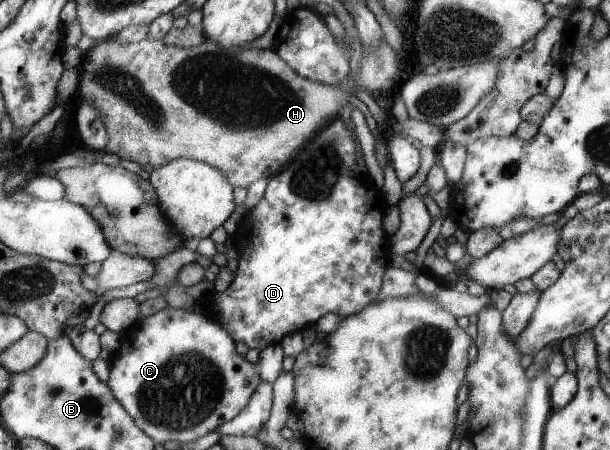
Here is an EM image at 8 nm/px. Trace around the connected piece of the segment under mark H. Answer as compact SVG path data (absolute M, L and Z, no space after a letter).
M118 35L113 37L99 40L96 45L91 47L91 50L86 53L84 62L78 67L79 70L79 83L75 95L72 97L71 102L76 106L81 107L85 103L89 103L93 109L97 109L101 123L105 125L107 131L107 146L105 152L109 154L116 154L120 156L121 160L137 162L144 167L151 165L154 169L171 163L173 159L193 159L193 161L201 161L207 163L215 169L223 172L227 176L227 181L233 184L233 187L248 188L252 183L261 178L269 179L279 173L279 169L289 161L289 157L317 131L323 129L328 123L331 123L337 117L337 111L341 105L350 105L350 98L357 97L358 92L365 92L370 95L376 94L379 91L387 91L395 85L395 81L399 81L401 77L401 67L395 59L395 51L391 49L391 45L387 41L381 41L379 47L369 47L367 53L362 53L359 67L357 70L351 70L347 75L347 80L343 79L343 83L319 84L309 79L303 78L298 75L285 60L275 50L261 50L250 47L231 47L225 49L220 47L211 40L206 40L203 44L191 48L181 48L175 45L167 45L161 39L153 39L152 37L145 37L142 41L136 43L119 43L117 41Z

